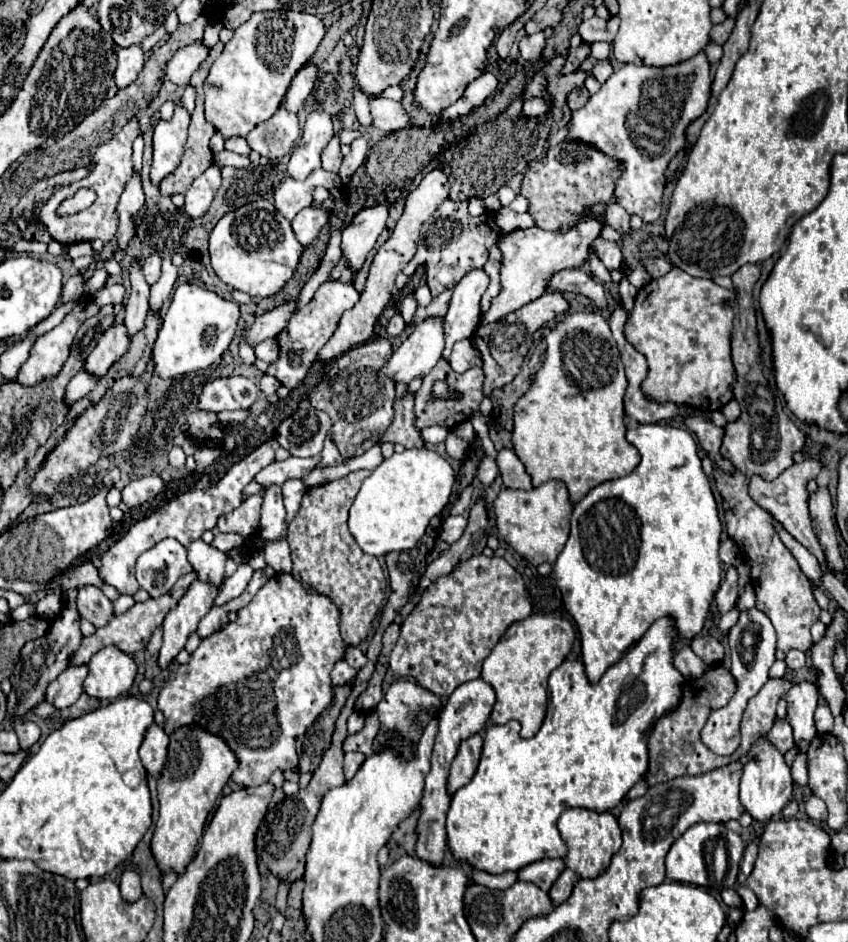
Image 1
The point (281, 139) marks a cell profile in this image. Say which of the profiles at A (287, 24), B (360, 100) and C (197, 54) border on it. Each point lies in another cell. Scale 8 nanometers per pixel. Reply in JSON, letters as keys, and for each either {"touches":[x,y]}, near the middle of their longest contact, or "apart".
{"A":{"touches":[263,120]},"B":"apart","C":"apart"}

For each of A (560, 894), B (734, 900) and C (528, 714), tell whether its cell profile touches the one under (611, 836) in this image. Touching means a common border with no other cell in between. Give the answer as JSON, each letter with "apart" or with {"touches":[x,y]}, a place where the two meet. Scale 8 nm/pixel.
{"A":{"touches":[573,871]},"B":"apart","C":"apart"}

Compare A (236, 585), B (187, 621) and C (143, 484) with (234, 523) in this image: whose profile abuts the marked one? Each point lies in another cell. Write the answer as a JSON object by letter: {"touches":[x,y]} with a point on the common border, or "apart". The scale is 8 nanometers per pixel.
{"A":"apart","B":"apart","C":"apart"}

